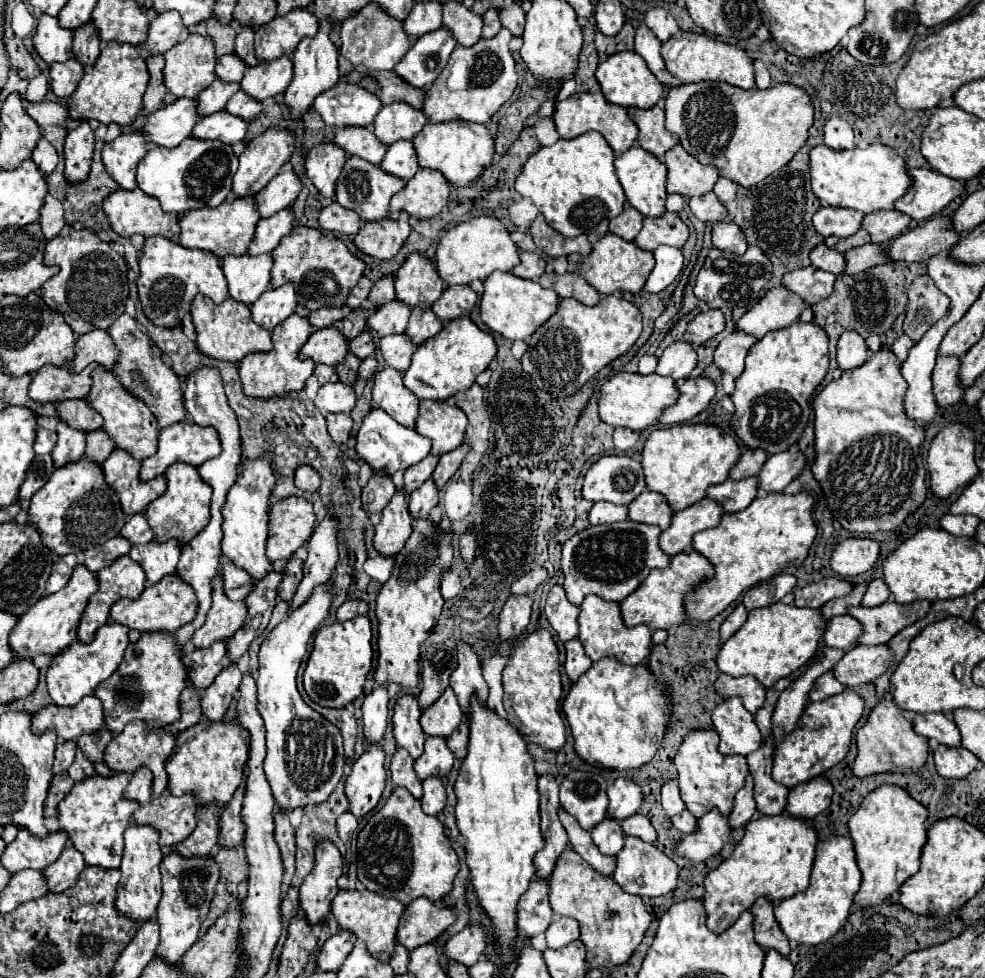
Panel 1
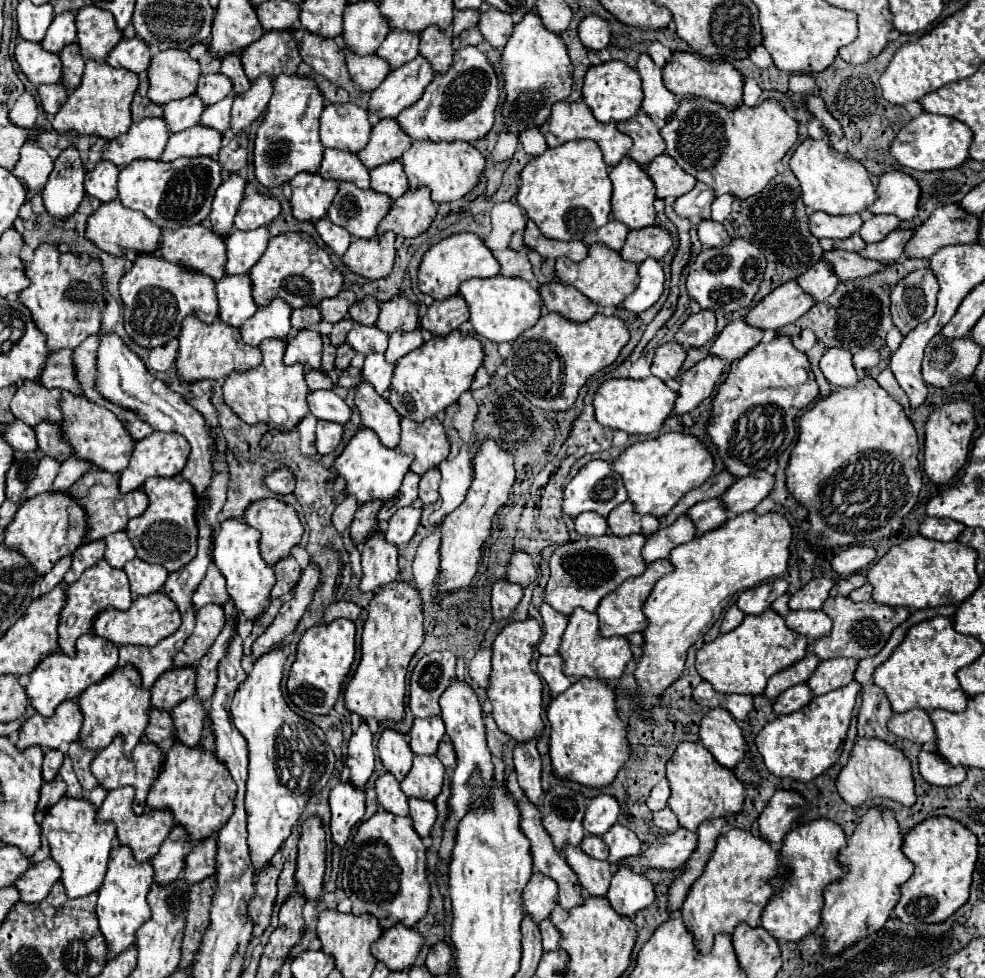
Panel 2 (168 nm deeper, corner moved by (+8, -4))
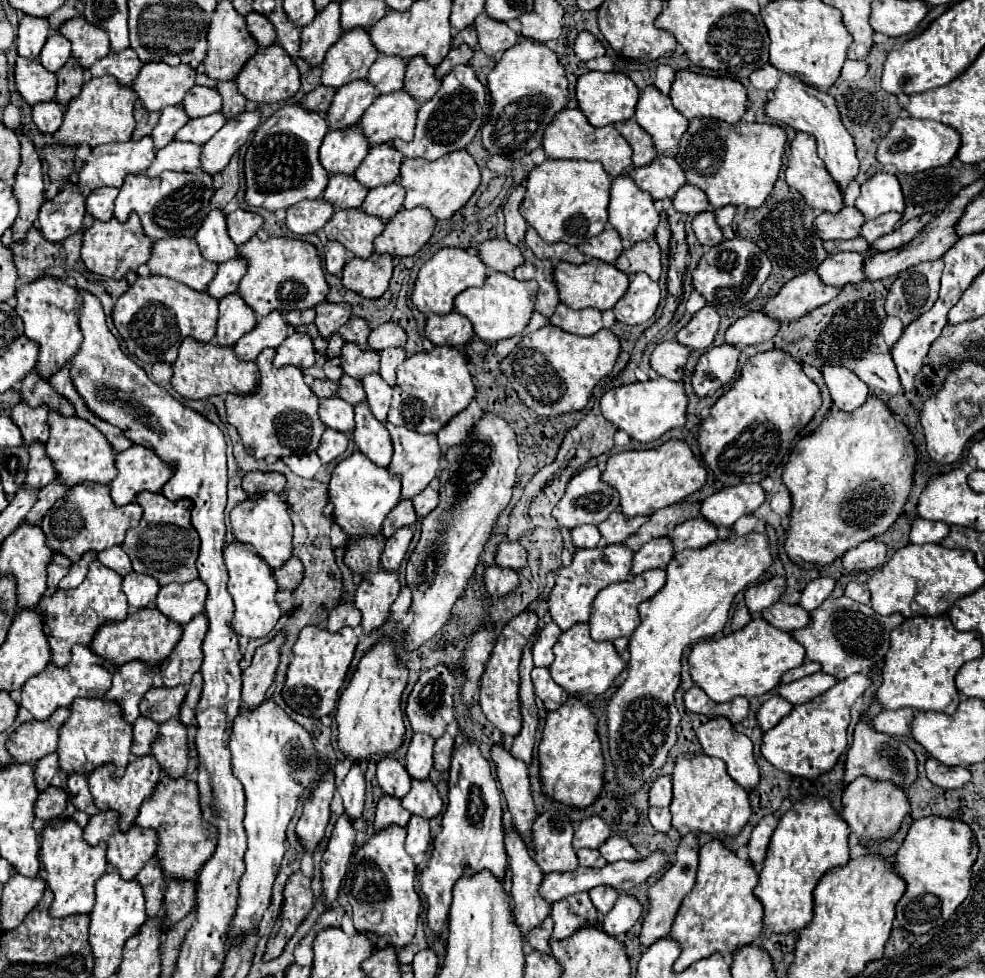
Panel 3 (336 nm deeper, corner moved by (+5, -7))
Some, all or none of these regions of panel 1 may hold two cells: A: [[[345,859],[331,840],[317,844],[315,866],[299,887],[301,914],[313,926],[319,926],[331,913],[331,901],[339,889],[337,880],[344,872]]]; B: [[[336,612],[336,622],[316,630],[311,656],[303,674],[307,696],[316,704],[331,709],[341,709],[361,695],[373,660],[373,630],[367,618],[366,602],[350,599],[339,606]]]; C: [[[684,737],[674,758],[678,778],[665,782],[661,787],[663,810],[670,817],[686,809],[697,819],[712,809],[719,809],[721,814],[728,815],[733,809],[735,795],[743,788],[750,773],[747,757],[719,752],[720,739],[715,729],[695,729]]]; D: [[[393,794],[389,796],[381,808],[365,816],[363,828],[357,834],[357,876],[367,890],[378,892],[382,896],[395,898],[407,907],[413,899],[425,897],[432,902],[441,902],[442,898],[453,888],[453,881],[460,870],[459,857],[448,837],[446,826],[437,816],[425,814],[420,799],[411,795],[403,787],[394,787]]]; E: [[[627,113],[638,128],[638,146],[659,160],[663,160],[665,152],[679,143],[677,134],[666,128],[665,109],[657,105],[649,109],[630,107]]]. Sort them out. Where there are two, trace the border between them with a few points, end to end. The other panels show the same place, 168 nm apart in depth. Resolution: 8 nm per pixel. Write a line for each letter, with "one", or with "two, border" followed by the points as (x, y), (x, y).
A: one
B: two, border (366, 615), (362, 614), (342, 622), (337, 621)
C: two, border (677, 779), (680, 797), (686, 808)
D: one
E: one

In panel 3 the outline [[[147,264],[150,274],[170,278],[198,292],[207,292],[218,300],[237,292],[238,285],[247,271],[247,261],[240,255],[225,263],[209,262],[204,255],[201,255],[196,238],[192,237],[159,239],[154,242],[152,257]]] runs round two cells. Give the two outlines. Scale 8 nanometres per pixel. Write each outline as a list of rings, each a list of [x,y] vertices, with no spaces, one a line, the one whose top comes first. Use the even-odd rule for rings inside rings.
[[[192,237],[159,239],[154,242],[152,257],[147,264],[150,274],[170,278],[198,292],[207,292],[208,284],[218,272],[218,264],[209,262],[204,255],[201,255],[198,242]]]
[[[237,255],[225,263],[218,264],[218,272],[208,284],[207,293],[213,298],[222,299],[225,295],[237,292],[238,285],[247,271],[247,261]]]

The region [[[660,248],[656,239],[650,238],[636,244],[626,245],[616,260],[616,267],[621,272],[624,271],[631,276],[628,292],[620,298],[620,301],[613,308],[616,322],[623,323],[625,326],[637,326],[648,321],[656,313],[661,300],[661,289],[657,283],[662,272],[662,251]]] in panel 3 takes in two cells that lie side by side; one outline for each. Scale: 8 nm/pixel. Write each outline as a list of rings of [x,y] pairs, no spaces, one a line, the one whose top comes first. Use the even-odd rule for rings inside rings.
[[[655,238],[626,245],[615,265],[621,272],[624,271],[630,276],[644,272],[652,280],[658,282],[662,272],[660,248]]]
[[[644,272],[631,276],[628,292],[613,308],[616,322],[637,326],[648,321],[660,304],[660,290],[658,283]]]

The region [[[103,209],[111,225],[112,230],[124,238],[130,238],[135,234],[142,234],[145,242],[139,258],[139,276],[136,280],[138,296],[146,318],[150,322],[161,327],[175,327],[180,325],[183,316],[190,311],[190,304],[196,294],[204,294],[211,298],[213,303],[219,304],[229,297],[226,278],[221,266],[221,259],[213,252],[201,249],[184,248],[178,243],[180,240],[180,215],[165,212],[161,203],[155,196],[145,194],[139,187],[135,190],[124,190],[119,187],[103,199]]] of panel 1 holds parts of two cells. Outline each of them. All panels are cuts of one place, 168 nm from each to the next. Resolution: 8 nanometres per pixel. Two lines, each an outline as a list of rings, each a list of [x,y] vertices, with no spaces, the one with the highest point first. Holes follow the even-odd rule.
[[[119,187],[103,199],[103,209],[111,225],[112,230],[124,238],[130,238],[135,234],[142,234],[145,239],[150,236],[163,236],[178,243],[180,240],[180,215],[165,212],[161,203],[155,196],[145,194],[139,187],[135,190],[124,190]]]
[[[159,235],[145,239],[144,245],[138,261],[140,272],[136,286],[142,310],[156,326],[180,325],[183,316],[190,311],[190,304],[196,294],[204,294],[215,304],[229,297],[221,259],[213,252],[184,248]]]

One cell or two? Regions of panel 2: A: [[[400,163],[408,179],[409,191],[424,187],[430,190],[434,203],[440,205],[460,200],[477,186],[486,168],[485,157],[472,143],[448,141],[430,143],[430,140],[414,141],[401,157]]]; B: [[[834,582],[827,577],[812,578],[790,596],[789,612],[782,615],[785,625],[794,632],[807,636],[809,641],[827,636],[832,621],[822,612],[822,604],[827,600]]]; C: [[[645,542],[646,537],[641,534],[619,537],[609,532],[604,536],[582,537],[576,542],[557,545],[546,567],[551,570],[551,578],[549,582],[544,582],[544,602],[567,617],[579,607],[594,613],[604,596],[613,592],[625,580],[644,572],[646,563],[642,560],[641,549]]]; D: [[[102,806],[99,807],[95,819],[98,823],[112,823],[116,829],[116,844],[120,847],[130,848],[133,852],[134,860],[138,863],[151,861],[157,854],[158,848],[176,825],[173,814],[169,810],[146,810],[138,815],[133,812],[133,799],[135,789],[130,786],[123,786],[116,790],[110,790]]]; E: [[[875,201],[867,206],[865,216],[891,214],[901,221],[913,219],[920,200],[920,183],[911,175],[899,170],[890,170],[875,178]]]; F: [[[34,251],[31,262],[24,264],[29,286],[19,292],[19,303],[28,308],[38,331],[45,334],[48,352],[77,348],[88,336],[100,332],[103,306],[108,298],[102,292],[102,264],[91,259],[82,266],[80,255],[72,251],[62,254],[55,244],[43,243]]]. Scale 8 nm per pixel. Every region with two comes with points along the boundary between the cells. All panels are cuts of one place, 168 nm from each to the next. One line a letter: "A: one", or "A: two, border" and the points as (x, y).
A: one
B: two, border (790, 610), (806, 609), (821, 610)
C: one
D: one
E: one
F: one

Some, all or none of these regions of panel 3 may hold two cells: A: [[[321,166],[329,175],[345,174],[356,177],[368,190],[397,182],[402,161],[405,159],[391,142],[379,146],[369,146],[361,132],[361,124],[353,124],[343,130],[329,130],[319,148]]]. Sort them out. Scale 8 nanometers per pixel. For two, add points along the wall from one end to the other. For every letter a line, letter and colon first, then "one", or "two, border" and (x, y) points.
A: two, border (370, 146), (368, 152), (355, 168), (354, 173)

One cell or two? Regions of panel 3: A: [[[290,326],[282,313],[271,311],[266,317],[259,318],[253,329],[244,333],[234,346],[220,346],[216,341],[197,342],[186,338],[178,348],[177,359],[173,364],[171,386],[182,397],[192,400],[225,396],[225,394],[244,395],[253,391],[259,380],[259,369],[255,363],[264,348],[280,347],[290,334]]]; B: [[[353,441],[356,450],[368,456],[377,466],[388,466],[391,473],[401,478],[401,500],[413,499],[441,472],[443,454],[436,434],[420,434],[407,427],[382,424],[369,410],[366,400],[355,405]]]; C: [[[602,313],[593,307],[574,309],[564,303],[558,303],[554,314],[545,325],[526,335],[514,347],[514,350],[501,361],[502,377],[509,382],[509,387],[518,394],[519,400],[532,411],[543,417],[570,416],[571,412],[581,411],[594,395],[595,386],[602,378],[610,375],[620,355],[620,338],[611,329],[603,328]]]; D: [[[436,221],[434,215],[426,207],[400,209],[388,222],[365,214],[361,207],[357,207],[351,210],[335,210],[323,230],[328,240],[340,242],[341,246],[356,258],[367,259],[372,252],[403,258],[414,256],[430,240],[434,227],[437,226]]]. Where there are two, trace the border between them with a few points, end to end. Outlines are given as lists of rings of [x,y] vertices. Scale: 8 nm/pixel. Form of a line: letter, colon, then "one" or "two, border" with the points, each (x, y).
A: two, border (233, 346), (233, 350), (238, 357), (254, 361)
B: two, border (386, 424), (385, 428), (388, 431), (392, 444), (392, 456), (388, 465)
C: two, border (550, 324), (582, 336), (594, 334), (603, 328)
D: two, border (386, 222), (384, 228), (373, 240), (374, 251)

